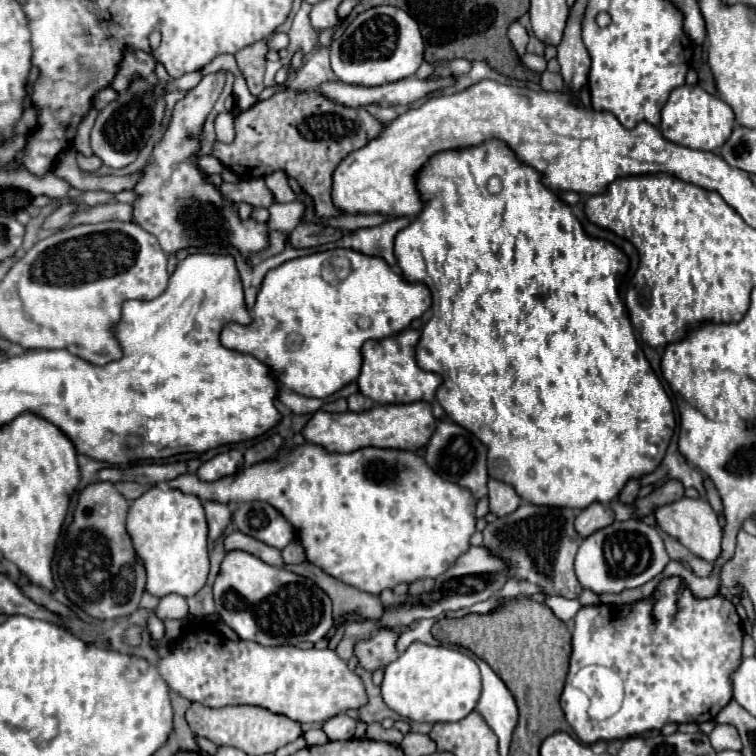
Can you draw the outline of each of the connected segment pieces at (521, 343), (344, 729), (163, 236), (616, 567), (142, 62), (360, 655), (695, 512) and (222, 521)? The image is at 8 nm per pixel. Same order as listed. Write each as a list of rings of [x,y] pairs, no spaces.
[[[490,140],[476,148],[436,154],[420,170],[418,190],[426,206],[422,214],[410,226],[406,226],[402,234],[398,234],[394,252],[404,278],[410,282],[424,282],[432,292],[432,318],[424,326],[416,346],[416,362],[422,370],[442,376],[442,384],[436,390],[436,400],[456,424],[472,432],[488,448],[490,478],[510,484],[524,502],[576,510],[582,510],[592,502],[610,504],[628,480],[640,480],[658,468],[676,428],[672,402],[640,350],[620,298],[620,286],[628,272],[626,254],[606,240],[586,236],[582,224],[570,212],[570,208],[560,202],[552,190],[540,184],[540,174],[518,162],[518,158],[500,140]]]
[[[338,714],[330,720],[324,722],[324,732],[330,740],[350,740],[354,738],[354,728],[356,728],[356,720],[346,716],[346,714]]]
[[[224,72],[208,74],[200,80],[196,88],[192,88],[180,102],[176,102],[164,136],[154,144],[148,164],[142,168],[140,178],[132,188],[132,192],[136,194],[136,200],[132,204],[114,202],[78,210],[68,222],[68,228],[106,220],[132,220],[134,206],[134,222],[150,234],[154,234],[168,256],[186,248],[208,250],[216,246],[236,248],[246,262],[252,262],[252,254],[258,254],[260,250],[268,248],[268,224],[258,222],[254,218],[240,220],[236,206],[240,202],[248,202],[256,208],[270,208],[274,204],[274,194],[268,190],[264,178],[250,178],[242,180],[240,184],[222,184],[218,190],[218,186],[210,184],[208,174],[198,166],[200,134],[204,130],[204,120],[210,114],[216,98],[220,96],[222,86]]]
[[[626,520],[614,522],[590,538],[584,538],[580,550],[576,554],[576,576],[582,588],[592,590],[594,594],[620,594],[630,588],[638,588],[648,580],[662,574],[666,564],[670,562],[664,542],[656,528],[644,524],[642,520]]]
[[[126,50],[120,70],[112,82],[112,88],[116,92],[124,92],[124,90],[128,90],[132,80],[148,78],[154,70],[156,70],[156,60],[152,54],[146,54],[140,50]]]
[[[380,630],[378,634],[374,634],[374,638],[358,642],[354,654],[364,670],[376,672],[378,668],[384,668],[398,658],[396,642],[398,642],[398,632]]]
[[[680,498],[678,502],[672,502],[664,508],[656,510],[658,526],[672,538],[676,538],[680,544],[684,544],[692,554],[700,556],[706,562],[716,562],[722,552],[722,526],[718,524],[716,512],[710,508],[706,500],[692,500],[692,498]]]
[[[212,500],[204,502],[204,510],[206,510],[208,528],[210,528],[210,538],[212,538],[212,540],[216,540],[216,538],[218,538],[218,536],[224,532],[224,528],[228,526],[232,512],[230,512],[228,504],[212,502]]]

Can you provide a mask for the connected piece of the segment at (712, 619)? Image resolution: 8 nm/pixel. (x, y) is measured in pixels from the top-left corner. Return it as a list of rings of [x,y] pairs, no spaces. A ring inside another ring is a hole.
[[[668,576],[658,582],[648,598],[630,604],[582,606],[574,620],[572,658],[562,694],[562,710],[584,744],[638,736],[648,730],[660,730],[668,722],[702,724],[714,720],[732,700],[730,674],[742,662],[744,630],[736,606],[720,592],[712,598],[698,598],[682,576]],[[660,596],[676,598],[676,614],[666,626],[660,626],[652,616],[654,602]],[[590,664],[616,670],[626,690],[622,708],[608,720],[602,720],[600,726],[588,716],[588,702],[582,704],[580,692],[570,684],[574,674]]]

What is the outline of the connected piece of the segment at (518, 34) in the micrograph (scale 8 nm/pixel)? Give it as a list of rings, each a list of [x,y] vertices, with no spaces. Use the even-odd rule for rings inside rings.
[[[512,22],[510,28],[508,28],[508,38],[510,38],[514,50],[518,52],[518,56],[524,56],[524,50],[526,50],[526,44],[528,44],[526,28],[520,22]]]

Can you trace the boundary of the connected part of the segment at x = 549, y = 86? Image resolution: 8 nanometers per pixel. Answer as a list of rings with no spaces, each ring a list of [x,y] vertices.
[[[546,70],[546,72],[542,72],[540,86],[546,92],[560,92],[562,90],[562,76],[560,74],[552,74],[552,72]]]

